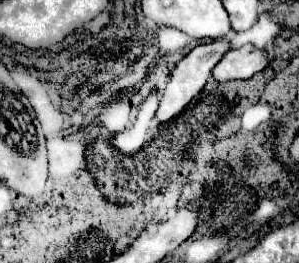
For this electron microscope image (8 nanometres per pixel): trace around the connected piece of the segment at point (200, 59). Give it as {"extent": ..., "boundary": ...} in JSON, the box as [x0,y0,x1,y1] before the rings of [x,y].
{"extent":[155,42,229,124],"boundary":[[[227,42],[201,44],[201,46],[195,46],[195,48],[175,66],[175,70],[171,72],[169,82],[167,82],[167,86],[165,86],[165,92],[163,92],[163,96],[159,98],[159,108],[157,108],[157,112],[155,112],[155,122],[157,122],[157,124],[167,124],[171,118],[179,116],[195,96],[199,96],[199,92],[203,90],[203,86],[205,86],[211,70],[213,70],[215,64],[223,58],[223,54],[225,54],[227,50],[229,50],[229,44],[227,44]]]}

